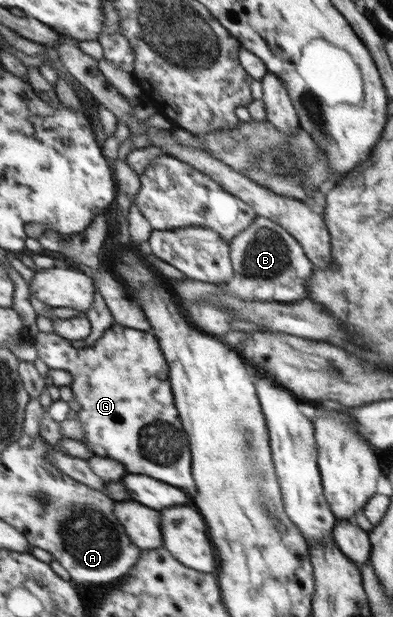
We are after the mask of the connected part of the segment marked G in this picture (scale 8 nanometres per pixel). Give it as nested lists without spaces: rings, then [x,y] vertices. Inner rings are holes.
[[[116,323],[96,345],[76,349],[72,340],[56,331],[40,332],[36,337],[38,356],[52,369],[64,369],[73,377],[71,388],[81,405],[80,421],[86,431],[86,446],[96,456],[116,459],[124,463],[132,473],[142,473],[166,481],[170,485],[198,493],[198,485],[192,473],[193,444],[182,421],[174,393],[170,363],[162,349],[161,340],[153,331],[142,331]]]

